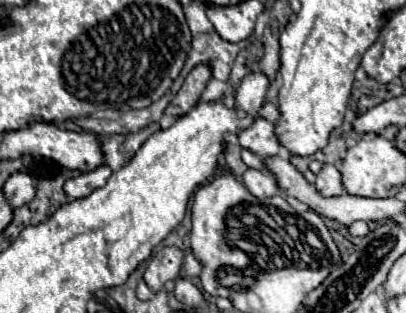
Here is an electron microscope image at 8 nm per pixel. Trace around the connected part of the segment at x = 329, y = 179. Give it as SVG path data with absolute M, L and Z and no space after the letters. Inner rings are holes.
M325 164L323 170L317 174L317 182L315 182L317 192L323 198L331 198L331 196L341 196L343 194L343 184L341 184L341 174L333 164Z

